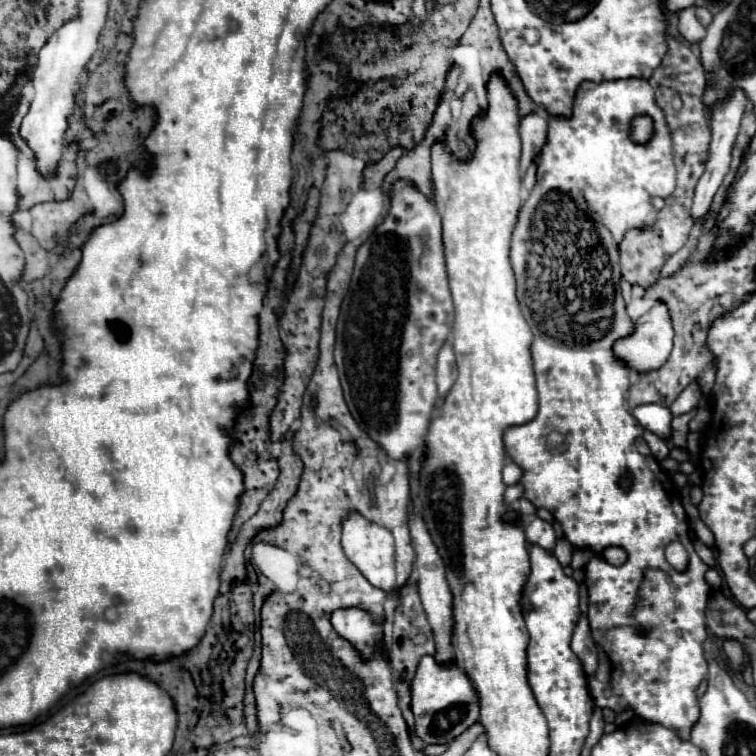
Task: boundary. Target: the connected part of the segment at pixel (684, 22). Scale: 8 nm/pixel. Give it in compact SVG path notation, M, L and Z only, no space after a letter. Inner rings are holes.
M695 7L683 9L683 13L677 13L677 17L679 17L677 29L689 43L699 43L705 37L705 27L697 21Z

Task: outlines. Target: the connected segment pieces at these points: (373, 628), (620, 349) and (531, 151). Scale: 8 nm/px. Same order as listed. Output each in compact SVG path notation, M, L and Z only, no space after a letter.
M359 607L335 609L331 613L331 625L343 639L347 639L353 645L361 661L367 661L375 655L381 643L383 627L371 617L371 613Z
M655 303L643 317L639 317L635 321L635 329L631 335L615 341L615 357L619 357L619 361L623 361L627 367L639 373L659 369L667 361L671 349L673 349L673 327L669 311L663 303Z
M537 107L533 113L525 115L521 119L521 143L523 143L523 153L521 153L521 169L523 173L527 171L527 167L535 161L535 157L539 155L541 147L547 141L547 111L545 107Z

